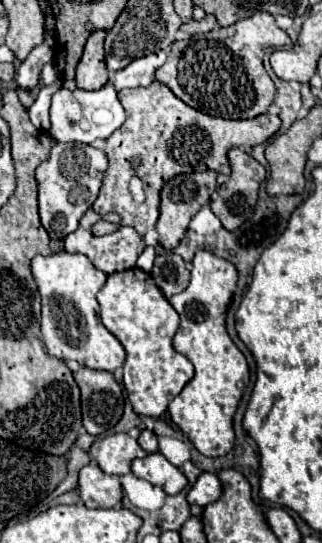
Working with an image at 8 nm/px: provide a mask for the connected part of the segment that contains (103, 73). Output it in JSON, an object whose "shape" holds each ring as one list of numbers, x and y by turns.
{"shape":[[96,30,86,40,82,58,76,66,76,84,82,90,100,90,108,82,108,70,104,68,104,30]]}

